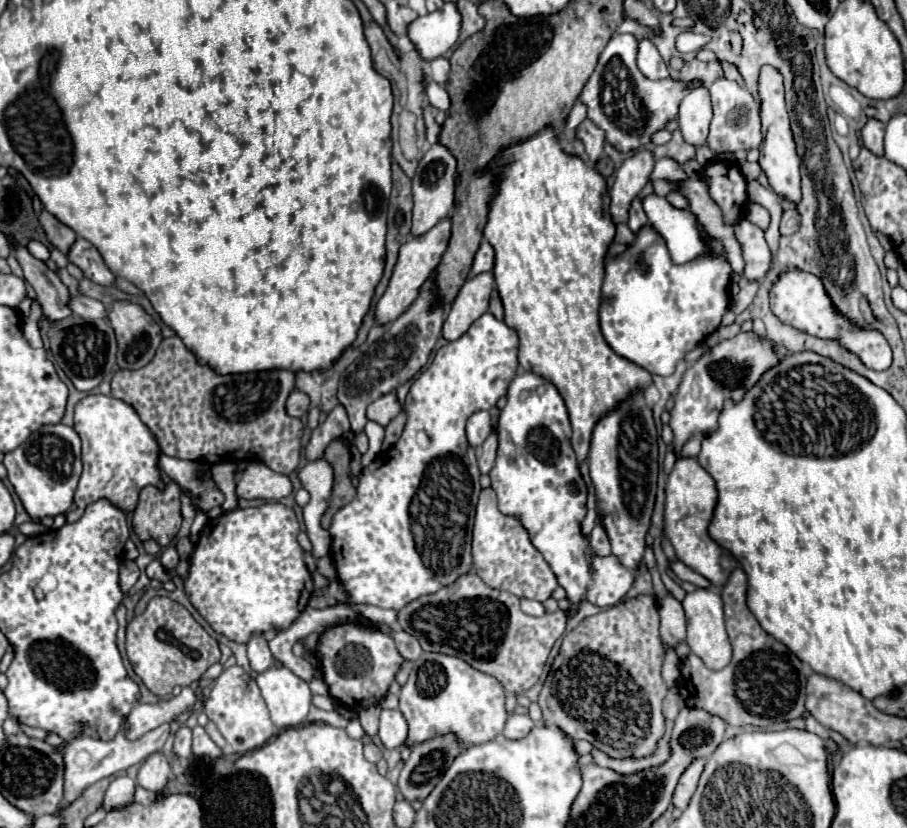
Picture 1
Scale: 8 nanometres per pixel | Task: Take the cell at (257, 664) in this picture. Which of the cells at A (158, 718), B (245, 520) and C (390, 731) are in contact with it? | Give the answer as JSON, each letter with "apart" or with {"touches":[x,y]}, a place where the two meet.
{"A":"apart","B":{"touches":[253,635]},"C":"apart"}

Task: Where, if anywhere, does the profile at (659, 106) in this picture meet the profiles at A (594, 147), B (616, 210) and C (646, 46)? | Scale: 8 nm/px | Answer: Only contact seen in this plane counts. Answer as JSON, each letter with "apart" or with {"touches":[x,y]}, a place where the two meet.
{"A":{"touches":[599,128]},"B":{"touches":[639,149]},"C":{"touches":[641,71]}}

